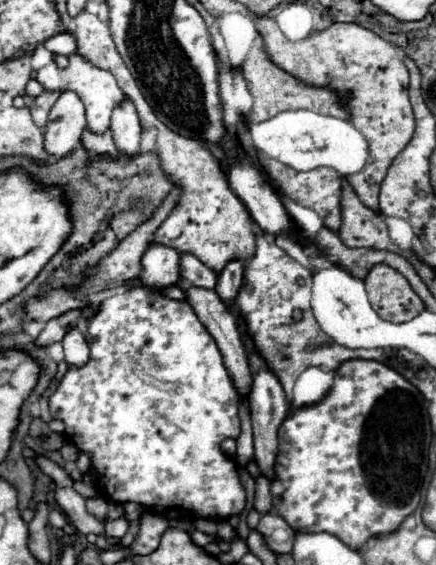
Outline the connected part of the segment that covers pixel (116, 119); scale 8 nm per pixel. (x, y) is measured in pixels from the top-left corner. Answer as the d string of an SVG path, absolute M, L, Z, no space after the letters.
M124 100L114 108L110 130L114 136L114 144L124 158L134 158L140 154L140 120L136 108L130 100Z

